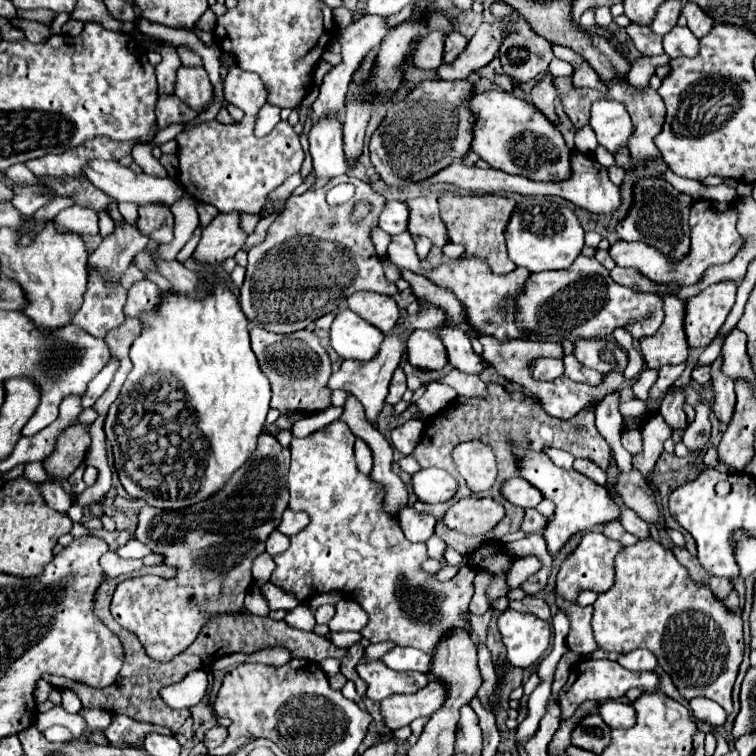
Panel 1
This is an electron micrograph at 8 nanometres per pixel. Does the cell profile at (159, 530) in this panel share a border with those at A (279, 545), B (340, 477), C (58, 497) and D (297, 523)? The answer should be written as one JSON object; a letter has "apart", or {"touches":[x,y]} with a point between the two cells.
{"A":{"touches":[268,537]},"B":{"touches":[287,476]},"C":"apart","D":{"touches":[281,517]}}

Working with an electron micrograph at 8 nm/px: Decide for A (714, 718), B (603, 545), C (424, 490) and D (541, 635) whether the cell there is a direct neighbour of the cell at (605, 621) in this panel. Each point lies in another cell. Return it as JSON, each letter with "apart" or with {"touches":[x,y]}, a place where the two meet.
{"A":{"touches":[712,700]},"B":{"touches":[614,573]},"C":"apart","D":"apart"}

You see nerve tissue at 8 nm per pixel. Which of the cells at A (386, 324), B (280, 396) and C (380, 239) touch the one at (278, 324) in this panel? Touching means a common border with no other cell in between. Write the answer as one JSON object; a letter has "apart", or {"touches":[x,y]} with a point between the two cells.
{"A":{"touches":[369,291]},"B":{"touches":[275,332]},"C":{"touches":[371,241]}}

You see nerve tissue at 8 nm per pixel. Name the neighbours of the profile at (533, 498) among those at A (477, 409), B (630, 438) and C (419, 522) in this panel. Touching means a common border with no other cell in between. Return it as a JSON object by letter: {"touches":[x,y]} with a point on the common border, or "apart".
{"A":{"touches":[503,495]},"B":"apart","C":"apart"}

